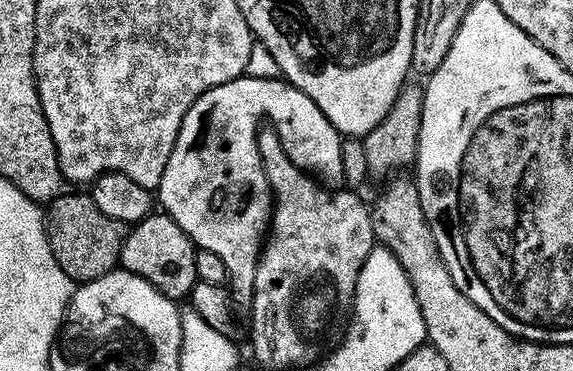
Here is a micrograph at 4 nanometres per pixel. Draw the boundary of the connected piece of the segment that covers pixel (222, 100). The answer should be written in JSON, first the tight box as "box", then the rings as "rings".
{"box":[157,74,343,302],"rings":[[[244,74],[221,86],[213,86],[205,94],[201,94],[201,98],[193,102],[193,106],[189,106],[181,122],[173,154],[169,154],[165,174],[161,174],[157,189],[158,203],[159,200],[163,203],[160,204],[162,211],[175,219],[181,230],[185,230],[192,245],[196,249],[204,248],[217,254],[217,258],[225,262],[230,291],[238,299],[240,296],[243,302],[250,301],[251,295],[255,293],[255,271],[273,211],[271,187],[265,178],[255,137],[264,118],[275,125],[285,146],[285,154],[289,154],[289,158],[299,169],[331,186],[338,185],[343,180],[341,134],[332,126],[329,118],[321,114],[313,98],[309,98],[300,88],[293,87],[282,78],[266,80]]]}

